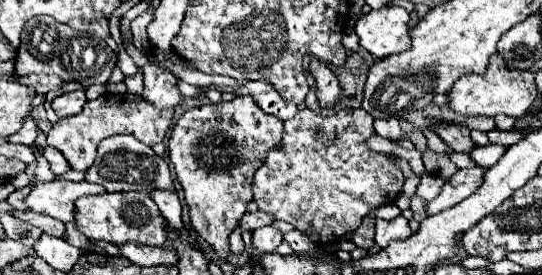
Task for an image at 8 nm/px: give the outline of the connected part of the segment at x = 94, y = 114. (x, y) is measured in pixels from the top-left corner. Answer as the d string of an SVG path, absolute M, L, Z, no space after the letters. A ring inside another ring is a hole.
M102 94L96 100L88 100L82 114L76 114L72 118L58 120L52 130L48 132L48 144L58 148L64 158L68 160L72 170L88 170L88 166L94 164L94 150L98 144L116 134L132 134L140 142L154 146L164 140L166 130L172 126L174 108L156 108L154 104L146 102L142 96L136 94Z

